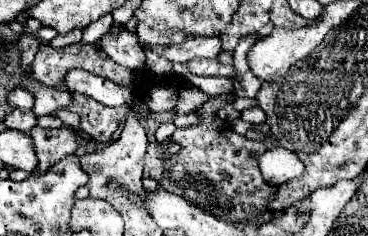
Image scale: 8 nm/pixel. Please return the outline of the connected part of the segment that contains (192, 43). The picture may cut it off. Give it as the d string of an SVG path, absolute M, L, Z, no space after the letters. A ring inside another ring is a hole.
M190 36L178 46L164 48L162 56L170 62L190 62L194 58L216 58L220 50L218 36Z

